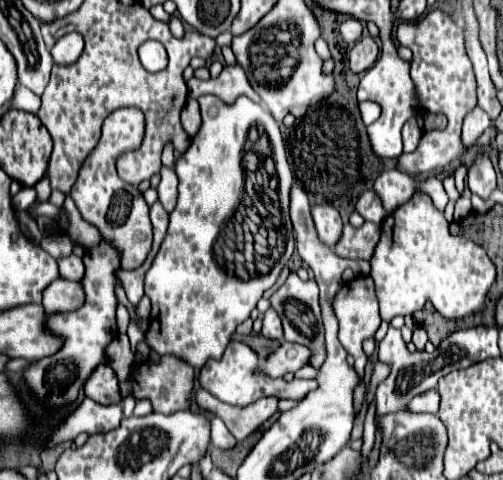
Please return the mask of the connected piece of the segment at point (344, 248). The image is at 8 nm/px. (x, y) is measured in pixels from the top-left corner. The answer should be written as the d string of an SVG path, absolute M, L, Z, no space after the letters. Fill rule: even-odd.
M346 223L343 226L343 234L333 250L343 258L369 260L377 244L377 238L379 238L377 224L363 224L361 228L353 228L350 223Z

